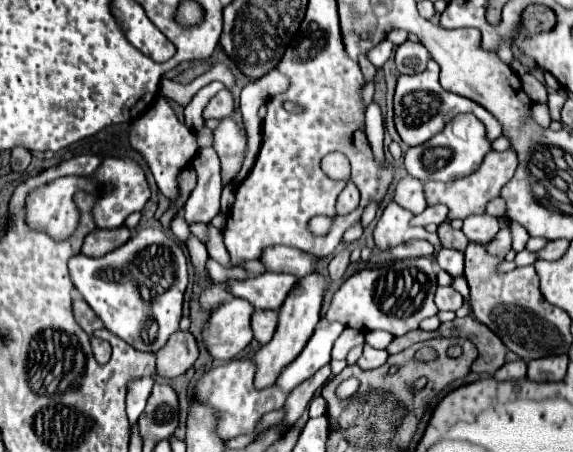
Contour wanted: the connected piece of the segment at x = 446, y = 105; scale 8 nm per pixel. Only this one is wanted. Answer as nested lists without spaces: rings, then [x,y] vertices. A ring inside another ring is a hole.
[[[430,60],[424,73],[414,75],[414,77],[404,77],[404,81],[402,81],[402,75],[398,77],[396,95],[394,95],[394,125],[396,125],[396,131],[398,131],[400,139],[408,147],[422,145],[430,137],[440,133],[444,129],[444,125],[458,113],[474,113],[486,125],[486,133],[488,133],[490,141],[500,137],[502,125],[498,123],[498,119],[490,111],[486,111],[478,103],[474,103],[472,99],[466,99],[462,95],[454,95],[450,91],[444,91],[440,87],[439,71],[438,63]]]

